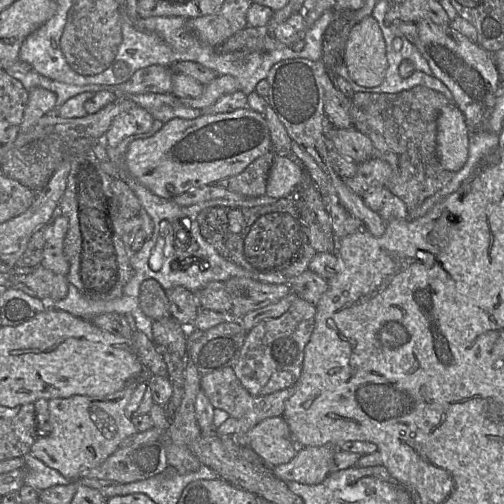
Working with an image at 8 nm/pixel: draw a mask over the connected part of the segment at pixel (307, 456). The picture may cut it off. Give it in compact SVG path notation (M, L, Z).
M333 445L298 447L292 460L273 467L272 471L284 482L319 484L332 472L335 452Z

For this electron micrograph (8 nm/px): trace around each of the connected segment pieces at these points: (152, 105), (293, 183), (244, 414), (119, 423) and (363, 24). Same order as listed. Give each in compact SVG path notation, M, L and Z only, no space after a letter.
M146 93L146 94L135 94L135 95L119 95L126 96L129 99L136 102L140 107L146 109L152 117L163 123L170 121L173 118L181 118L192 120L202 114L200 109L194 109L181 103L180 99L173 93Z
M276 154L266 186L266 195L275 199L285 198L301 182L304 167L293 157Z
M233 367L207 373L201 377L201 389L214 408L226 411L238 421L236 432L232 435L240 447L248 446L248 432L266 418L282 416L286 401L294 392L294 386L264 396L252 396L241 384Z
M132 381L107 396L74 395L49 400L52 430L48 436L36 439L30 453L66 479L77 480L81 472L103 463L124 439L137 432L131 419L126 416L125 408L139 383Z
M366 16L351 29L345 45L344 64L360 86L377 87L386 74L386 45L377 20Z

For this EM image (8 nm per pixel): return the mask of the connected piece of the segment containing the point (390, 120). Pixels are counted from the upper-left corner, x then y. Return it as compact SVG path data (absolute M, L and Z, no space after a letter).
M415 86L397 93L357 92L351 98L353 127L371 139L374 145L373 157L389 163L391 175L385 187L405 203L407 211L417 208L427 198L441 190L455 174L441 166L436 152L437 118L440 110L449 103L443 94L425 86Z

